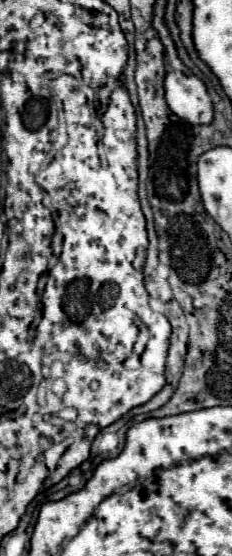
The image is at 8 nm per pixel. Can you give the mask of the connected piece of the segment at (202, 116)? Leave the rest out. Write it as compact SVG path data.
M163 33L161 39L169 61L169 73L165 77L165 99L169 109L191 125L209 125L215 113L205 83L179 59L171 35Z

